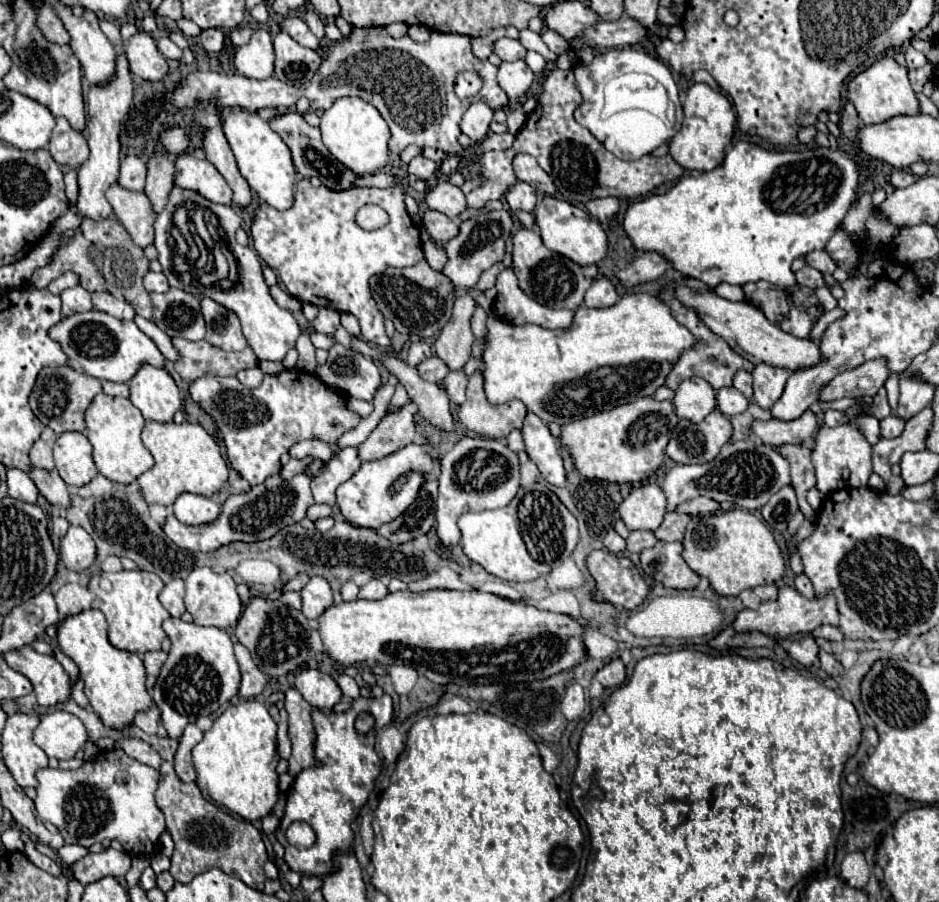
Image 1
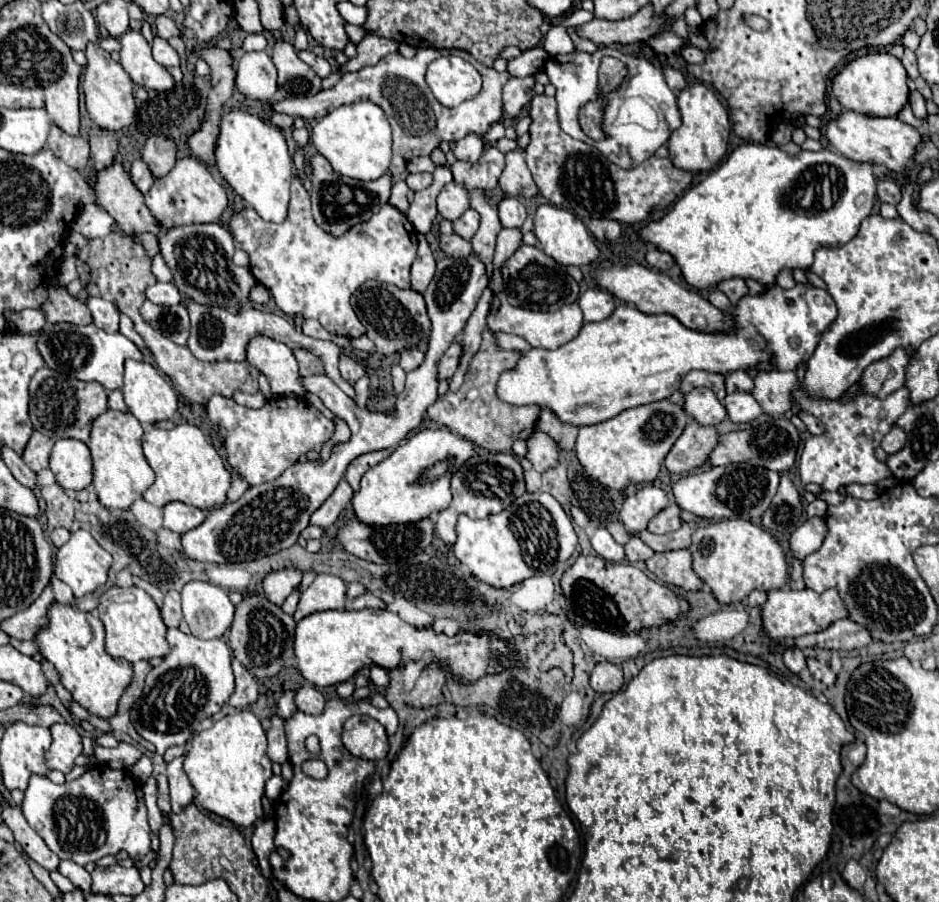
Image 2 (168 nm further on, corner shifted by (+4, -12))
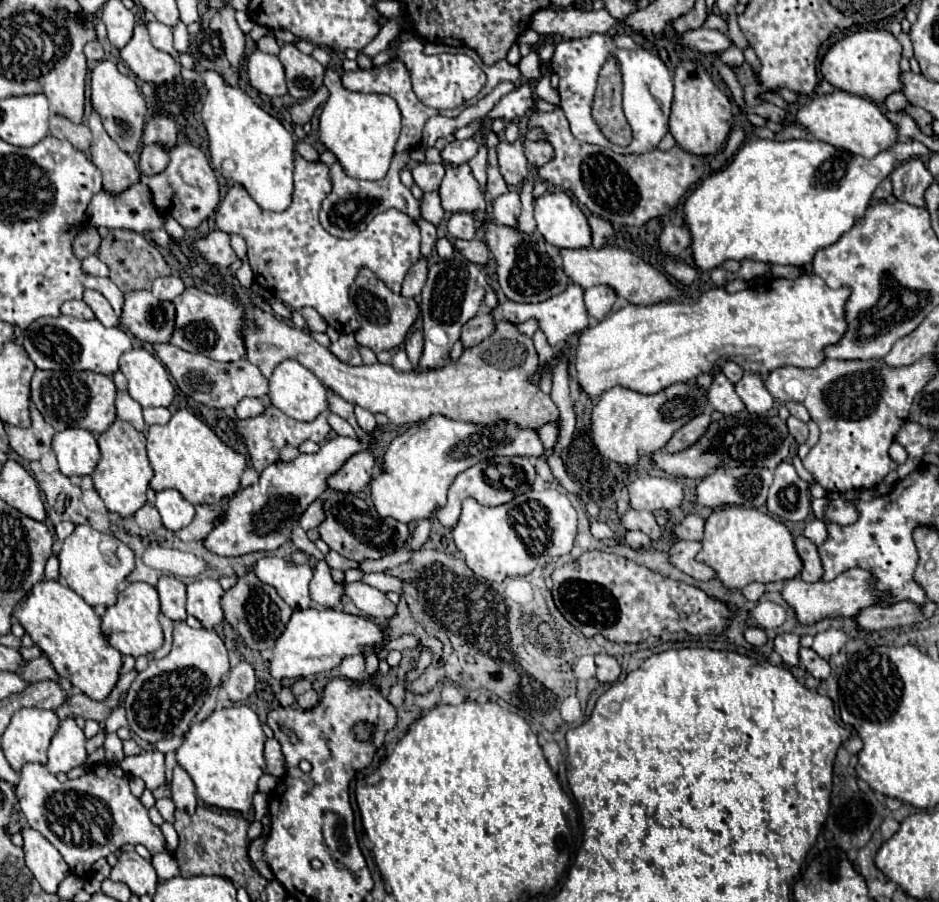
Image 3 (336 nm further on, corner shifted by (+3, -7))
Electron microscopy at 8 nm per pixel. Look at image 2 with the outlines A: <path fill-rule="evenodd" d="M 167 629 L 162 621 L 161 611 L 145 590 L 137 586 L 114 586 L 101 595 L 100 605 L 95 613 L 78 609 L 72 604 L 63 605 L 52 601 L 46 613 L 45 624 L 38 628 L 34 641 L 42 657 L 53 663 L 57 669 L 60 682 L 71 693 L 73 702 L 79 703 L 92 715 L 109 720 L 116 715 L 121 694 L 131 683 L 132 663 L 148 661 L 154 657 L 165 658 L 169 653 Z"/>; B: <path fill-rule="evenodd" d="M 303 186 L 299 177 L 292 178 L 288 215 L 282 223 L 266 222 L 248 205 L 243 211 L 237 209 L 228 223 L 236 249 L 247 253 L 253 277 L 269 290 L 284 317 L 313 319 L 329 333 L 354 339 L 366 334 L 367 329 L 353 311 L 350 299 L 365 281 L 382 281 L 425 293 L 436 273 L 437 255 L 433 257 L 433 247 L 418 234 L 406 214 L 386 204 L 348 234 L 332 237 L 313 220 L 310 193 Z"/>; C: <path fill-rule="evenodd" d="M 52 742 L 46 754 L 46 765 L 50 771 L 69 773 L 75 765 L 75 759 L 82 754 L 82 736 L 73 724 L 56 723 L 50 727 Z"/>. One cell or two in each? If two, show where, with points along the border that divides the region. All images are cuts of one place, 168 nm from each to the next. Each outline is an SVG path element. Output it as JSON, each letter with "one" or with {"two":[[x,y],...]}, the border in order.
{"A":{"two":[[95,612],[102,622],[104,648],[112,656],[125,658],[131,664]]},"B":{"two":[[418,234],[417,252],[409,270],[410,287]]},"C":"one"}

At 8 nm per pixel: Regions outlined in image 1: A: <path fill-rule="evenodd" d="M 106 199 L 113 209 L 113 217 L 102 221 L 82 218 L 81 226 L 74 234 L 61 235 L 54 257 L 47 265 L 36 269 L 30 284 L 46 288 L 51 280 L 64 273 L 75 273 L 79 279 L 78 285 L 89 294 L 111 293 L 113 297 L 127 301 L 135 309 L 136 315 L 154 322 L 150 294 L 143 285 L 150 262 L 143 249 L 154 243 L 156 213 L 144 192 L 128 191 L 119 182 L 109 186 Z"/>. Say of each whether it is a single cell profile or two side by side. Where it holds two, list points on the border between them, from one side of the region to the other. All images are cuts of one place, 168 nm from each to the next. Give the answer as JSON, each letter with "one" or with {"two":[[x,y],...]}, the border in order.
{"A":{"two":[[113,217],[120,222],[131,240],[142,249]]}}

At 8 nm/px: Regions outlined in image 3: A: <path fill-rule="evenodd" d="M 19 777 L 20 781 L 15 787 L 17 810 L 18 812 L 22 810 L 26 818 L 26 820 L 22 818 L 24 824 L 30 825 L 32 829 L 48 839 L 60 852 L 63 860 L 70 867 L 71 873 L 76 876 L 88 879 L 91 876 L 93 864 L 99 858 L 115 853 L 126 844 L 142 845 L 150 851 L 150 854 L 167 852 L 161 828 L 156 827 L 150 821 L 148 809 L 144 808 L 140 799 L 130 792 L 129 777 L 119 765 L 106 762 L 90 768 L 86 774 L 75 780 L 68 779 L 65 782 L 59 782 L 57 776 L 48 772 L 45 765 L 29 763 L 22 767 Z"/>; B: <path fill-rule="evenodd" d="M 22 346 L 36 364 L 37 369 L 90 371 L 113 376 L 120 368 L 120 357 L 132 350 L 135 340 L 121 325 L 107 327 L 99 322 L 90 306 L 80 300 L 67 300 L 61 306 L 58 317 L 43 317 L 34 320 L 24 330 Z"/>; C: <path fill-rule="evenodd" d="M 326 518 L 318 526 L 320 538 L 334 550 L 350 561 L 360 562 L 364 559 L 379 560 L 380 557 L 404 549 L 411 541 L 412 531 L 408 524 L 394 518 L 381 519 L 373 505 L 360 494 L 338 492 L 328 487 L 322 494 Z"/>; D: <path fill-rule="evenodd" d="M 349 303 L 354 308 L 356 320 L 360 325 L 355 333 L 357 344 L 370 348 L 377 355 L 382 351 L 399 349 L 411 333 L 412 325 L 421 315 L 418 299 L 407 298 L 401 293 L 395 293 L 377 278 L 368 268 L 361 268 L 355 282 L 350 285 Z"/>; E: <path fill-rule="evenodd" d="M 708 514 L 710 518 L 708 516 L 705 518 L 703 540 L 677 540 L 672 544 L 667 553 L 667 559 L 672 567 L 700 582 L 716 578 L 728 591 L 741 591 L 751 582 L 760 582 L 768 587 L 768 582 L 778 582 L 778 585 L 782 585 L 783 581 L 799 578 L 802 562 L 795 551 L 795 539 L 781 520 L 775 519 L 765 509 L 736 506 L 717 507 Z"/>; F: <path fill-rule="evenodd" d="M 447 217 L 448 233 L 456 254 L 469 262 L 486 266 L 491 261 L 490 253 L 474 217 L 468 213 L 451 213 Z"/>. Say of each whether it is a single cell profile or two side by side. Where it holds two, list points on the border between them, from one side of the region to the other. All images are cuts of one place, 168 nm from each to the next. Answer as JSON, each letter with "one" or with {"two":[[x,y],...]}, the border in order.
{"A":"one","B":{"two":[[61,315],[73,315],[83,319],[95,317]]},"C":"one","D":"one","E":{"two":[[701,541],[701,547],[695,557],[705,563],[714,573],[715,577]]},"F":{"two":[[480,236],[471,239],[452,239]]}}

